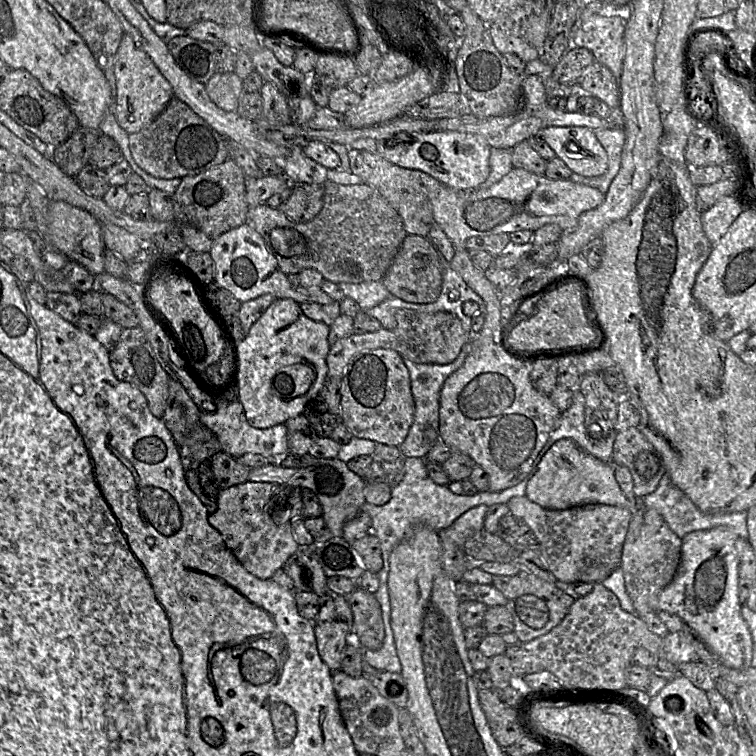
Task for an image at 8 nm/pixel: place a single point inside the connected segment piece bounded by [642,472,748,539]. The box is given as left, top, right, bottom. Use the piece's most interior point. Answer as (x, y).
(682, 516)

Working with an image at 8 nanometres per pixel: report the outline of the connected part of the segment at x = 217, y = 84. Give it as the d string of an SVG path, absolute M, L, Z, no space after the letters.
M234 72L215 73L205 83L205 91L216 106L228 112L236 112L238 99L245 92L242 79Z

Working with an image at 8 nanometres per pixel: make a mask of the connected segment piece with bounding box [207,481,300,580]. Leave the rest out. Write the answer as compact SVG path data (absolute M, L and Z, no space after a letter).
M251 482L221 489L216 498L217 510L208 515L209 524L222 536L227 548L243 568L258 579L271 579L289 557L299 551L290 522L276 524L268 513L270 499L280 491L278 483Z

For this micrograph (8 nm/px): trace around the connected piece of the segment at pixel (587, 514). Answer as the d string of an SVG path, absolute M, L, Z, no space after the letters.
M525 495L507 502L509 513L526 523L536 536L544 565L557 580L582 582L580 574L589 567L620 567L622 549L631 520L625 507L587 504L566 510L548 510L530 501Z

